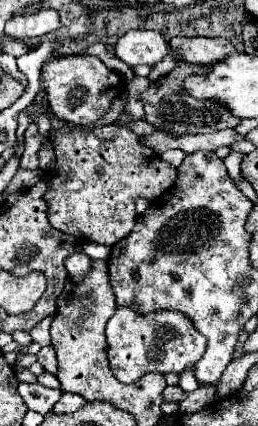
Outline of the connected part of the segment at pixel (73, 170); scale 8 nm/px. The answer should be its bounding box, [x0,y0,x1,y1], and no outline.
[45,115,177,247]

